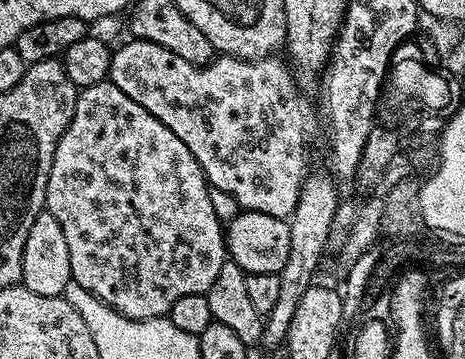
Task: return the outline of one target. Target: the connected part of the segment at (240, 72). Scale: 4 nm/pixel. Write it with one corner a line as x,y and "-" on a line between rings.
134,38
128,39
128,41
128,44
123,44
120,48
116,47
112,51
110,83
116,84
122,92
129,94
129,98
133,98
133,102
137,102
137,106
145,106
145,110
149,110
149,114
153,114
153,118
157,118
157,122
169,126
169,130
173,130
173,134
177,134
177,138
181,138
181,142
185,142
185,146
189,146
189,154
193,154
193,158
197,158
204,176
207,177
207,183
212,189
223,191
225,195
234,197
234,203
240,209
248,212
260,212
280,218
291,217
295,213
295,207
303,189
303,181
309,175
309,169
307,169
307,127
311,124
311,108
307,105
306,98
299,93
298,86
300,87
300,85
297,83
288,61
286,59
278,60
280,57
275,54
264,56
261,60
232,59
230,61
231,76
210,76
207,70
204,70
200,65
189,62
185,58
177,58
177,54
173,54
173,50
169,50
157,42

